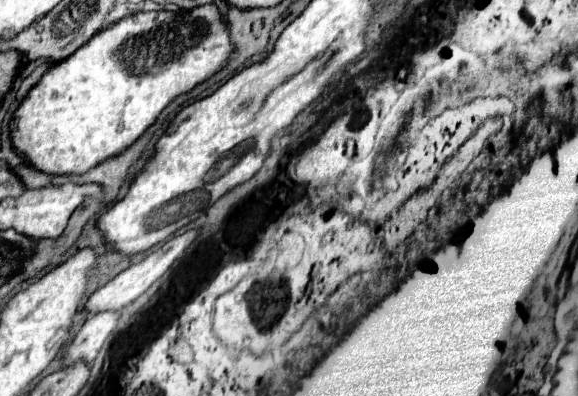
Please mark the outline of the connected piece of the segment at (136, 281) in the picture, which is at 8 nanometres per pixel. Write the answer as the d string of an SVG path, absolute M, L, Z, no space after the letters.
M194 229L194 231L188 231L188 233L182 233L182 235L174 237L174 239L170 239L166 245L162 245L158 251L150 253L144 261L140 261L140 263L128 267L126 271L122 271L120 275L116 275L112 281L108 281L106 285L102 285L100 289L96 289L96 291L90 295L90 299L88 299L86 305L84 305L84 313L88 313L88 315L92 317L92 315L96 315L96 313L100 313L100 311L118 311L118 309L130 305L130 303L132 303L136 297L140 297L156 279L160 279L160 277L164 275L164 271L168 271L168 267L172 265L172 261L176 261L176 259L186 251L186 247L196 239L196 235L198 235L198 231Z

